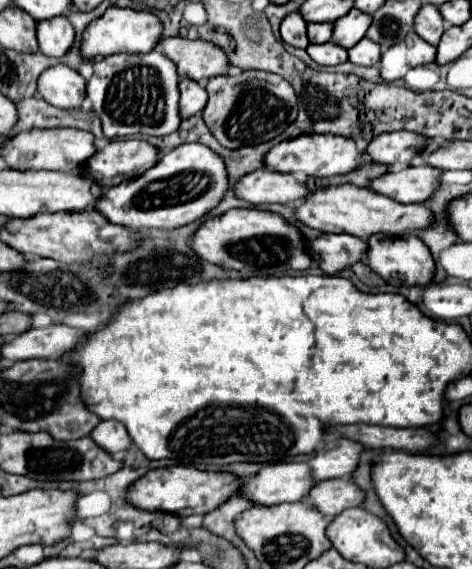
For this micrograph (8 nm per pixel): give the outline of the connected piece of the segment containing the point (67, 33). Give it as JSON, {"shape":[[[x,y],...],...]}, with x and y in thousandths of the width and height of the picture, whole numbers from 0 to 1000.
{"shape":[[[108,32],[83,39],[78,53],[83,88],[100,98],[129,102],[146,91],[159,74],[159,53],[142,32]]]}

